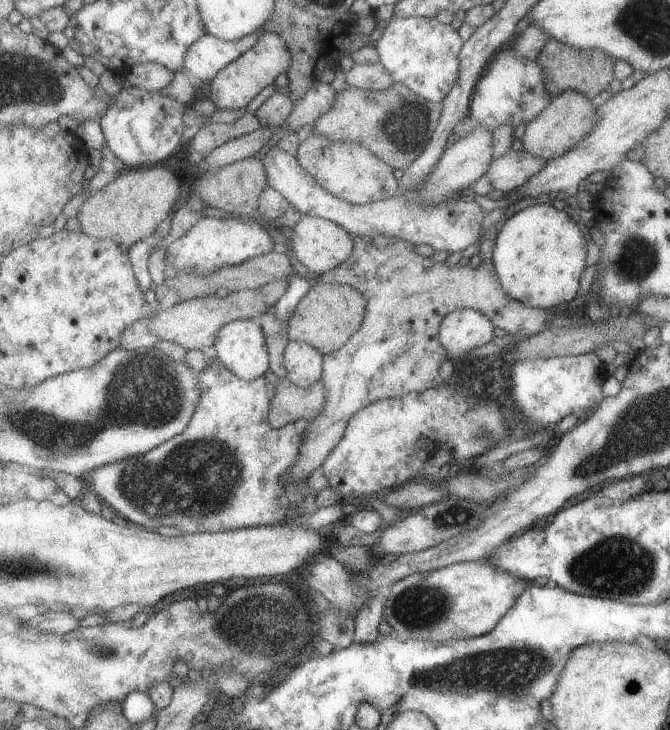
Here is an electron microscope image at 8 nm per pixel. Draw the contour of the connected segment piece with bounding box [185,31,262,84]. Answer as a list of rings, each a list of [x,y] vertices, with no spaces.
[[[258,31],[238,41],[226,41],[208,32],[189,49],[185,71],[196,81],[211,84],[225,66],[257,44],[261,33]]]

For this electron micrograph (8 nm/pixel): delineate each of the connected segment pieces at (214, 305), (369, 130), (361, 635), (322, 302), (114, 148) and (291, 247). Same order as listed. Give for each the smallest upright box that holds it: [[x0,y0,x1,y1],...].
[[149,280,290,352],[313,83,441,170],[355,596,385,645],[288,280,368,355],[100,84,185,168],[288,214,356,274]]

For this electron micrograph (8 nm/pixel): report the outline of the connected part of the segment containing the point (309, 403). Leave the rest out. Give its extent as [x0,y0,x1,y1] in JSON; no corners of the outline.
[270,378,328,429]

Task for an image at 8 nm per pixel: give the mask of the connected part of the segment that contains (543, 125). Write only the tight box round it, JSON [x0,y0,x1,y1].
[520,90,596,160]

